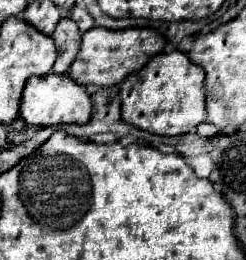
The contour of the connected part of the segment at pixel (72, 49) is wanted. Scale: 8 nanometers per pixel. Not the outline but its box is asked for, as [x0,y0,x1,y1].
[53,19,81,75]

